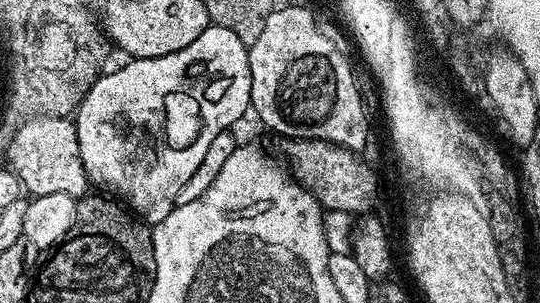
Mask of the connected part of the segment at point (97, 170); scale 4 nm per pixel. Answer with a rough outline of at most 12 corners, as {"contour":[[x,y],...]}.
{"contour":[[209,24],[77,106],[93,186],[154,226],[249,112],[248,46]]}

